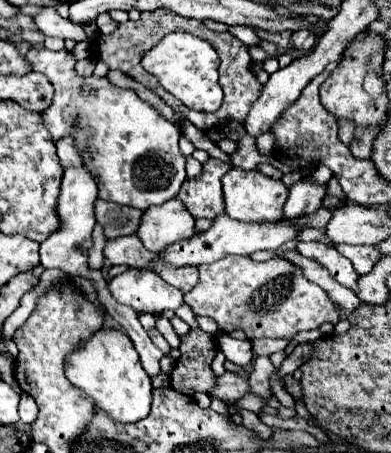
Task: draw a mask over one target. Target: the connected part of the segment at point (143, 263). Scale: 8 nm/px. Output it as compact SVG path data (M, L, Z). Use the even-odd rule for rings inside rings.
M136 235L110 239L104 247L104 257L110 259L112 265L126 263L130 267L148 267L150 261L158 259L158 255L148 251Z

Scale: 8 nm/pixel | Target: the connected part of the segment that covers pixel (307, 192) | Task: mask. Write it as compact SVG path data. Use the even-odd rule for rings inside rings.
M300 179L290 187L288 201L284 205L284 217L300 217L314 213L322 207L322 199L326 195L326 185L320 185L314 179Z

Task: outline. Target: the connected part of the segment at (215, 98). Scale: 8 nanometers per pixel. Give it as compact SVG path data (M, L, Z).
M190 33L166 35L142 59L142 67L154 77L158 77L158 81L168 93L180 99L188 109L208 113L216 111L222 103L222 87L218 85L218 65L220 57L214 51L214 47L200 37L192 37Z

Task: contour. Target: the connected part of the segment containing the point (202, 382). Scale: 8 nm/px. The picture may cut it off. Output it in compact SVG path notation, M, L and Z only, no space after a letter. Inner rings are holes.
M190 329L180 337L180 359L170 373L172 389L190 396L211 391L217 378L211 369L214 355L216 341L202 329Z

